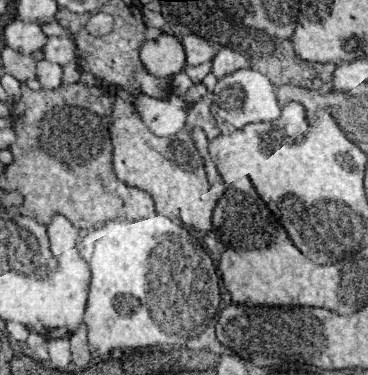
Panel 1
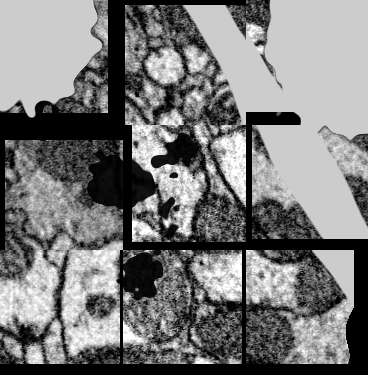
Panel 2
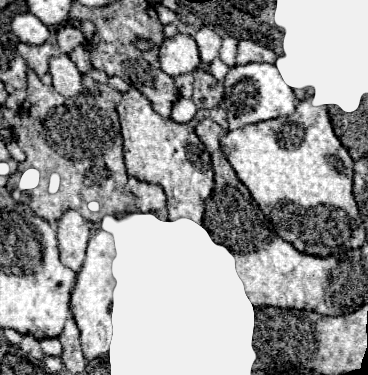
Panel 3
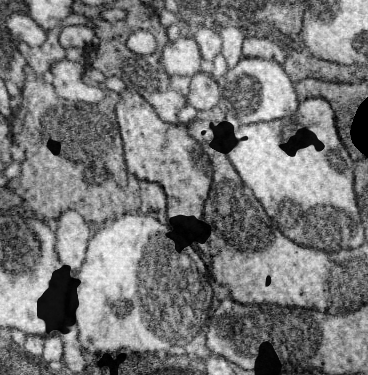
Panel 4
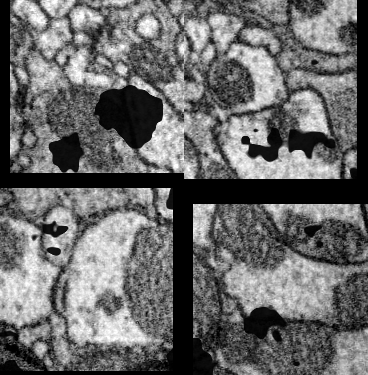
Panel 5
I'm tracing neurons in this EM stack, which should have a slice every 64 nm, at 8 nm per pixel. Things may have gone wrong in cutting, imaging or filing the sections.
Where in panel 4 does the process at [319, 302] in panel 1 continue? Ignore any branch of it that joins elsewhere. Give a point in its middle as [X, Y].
[260, 266]

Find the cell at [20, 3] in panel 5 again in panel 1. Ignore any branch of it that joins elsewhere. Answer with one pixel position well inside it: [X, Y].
[26, 38]

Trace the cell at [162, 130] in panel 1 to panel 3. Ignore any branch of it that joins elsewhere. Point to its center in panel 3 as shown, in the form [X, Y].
[185, 110]

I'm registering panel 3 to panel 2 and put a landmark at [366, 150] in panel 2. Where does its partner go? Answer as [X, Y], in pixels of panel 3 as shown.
[337, 176]

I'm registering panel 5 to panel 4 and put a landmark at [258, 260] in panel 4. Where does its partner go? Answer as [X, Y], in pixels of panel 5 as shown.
[266, 276]

